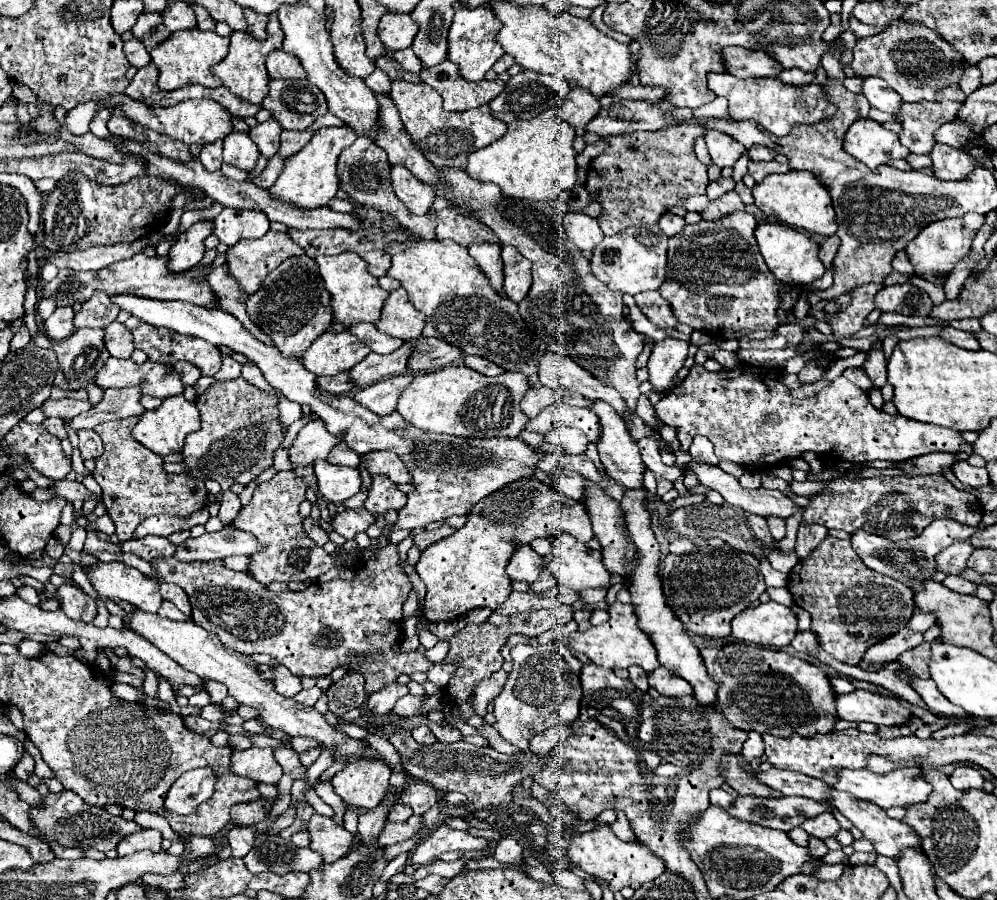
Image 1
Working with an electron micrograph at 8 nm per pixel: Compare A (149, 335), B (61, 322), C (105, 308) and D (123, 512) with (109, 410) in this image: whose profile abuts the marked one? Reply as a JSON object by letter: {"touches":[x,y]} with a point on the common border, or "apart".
{"A":"apart","B":"apart","C":"apart","D":{"touches":[116,420]}}

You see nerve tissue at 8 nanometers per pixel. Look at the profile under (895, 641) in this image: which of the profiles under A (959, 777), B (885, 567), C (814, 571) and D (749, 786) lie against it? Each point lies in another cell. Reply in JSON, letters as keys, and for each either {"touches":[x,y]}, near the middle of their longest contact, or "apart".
{"A":"apart","B":"apart","C":{"touches":[879,642]},"D":"apart"}

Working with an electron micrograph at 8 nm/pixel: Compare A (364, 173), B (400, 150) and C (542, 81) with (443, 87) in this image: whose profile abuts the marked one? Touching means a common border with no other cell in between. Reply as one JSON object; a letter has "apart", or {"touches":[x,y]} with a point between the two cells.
{"A":"apart","B":"apart","C":{"touches":[497,95]}}

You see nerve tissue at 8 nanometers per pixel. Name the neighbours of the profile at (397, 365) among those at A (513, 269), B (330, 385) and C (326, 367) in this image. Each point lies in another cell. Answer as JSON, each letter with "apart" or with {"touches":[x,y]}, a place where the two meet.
{"A":"apart","B":{"touches":[350,379]},"C":{"touches":[360,361]}}

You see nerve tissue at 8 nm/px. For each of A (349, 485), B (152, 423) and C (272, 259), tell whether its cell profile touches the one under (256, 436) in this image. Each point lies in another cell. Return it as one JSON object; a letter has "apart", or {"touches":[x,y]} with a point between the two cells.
{"A":"apart","B":{"touches":[196,429]},"C":"apart"}

